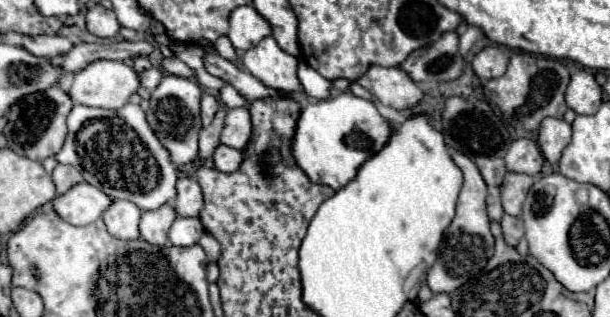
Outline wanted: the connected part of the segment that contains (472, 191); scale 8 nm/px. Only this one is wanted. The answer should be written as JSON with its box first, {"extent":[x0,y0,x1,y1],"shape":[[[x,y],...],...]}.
{"extent":[427,152,493,294],"shape":[[[453,152],[451,158],[461,168],[465,180],[463,180],[463,188],[461,188],[459,200],[457,200],[457,214],[443,236],[445,242],[441,242],[441,246],[439,246],[441,250],[439,250],[435,264],[427,272],[427,286],[435,294],[439,294],[439,292],[449,294],[449,292],[457,290],[461,284],[465,284],[469,280],[469,276],[473,274],[473,258],[475,258],[475,270],[479,272],[479,270],[483,270],[487,260],[493,256],[493,236],[489,232],[489,218],[485,212],[485,200],[487,200],[485,180],[481,178],[481,172],[475,166],[475,162],[465,158],[465,154]]]}

